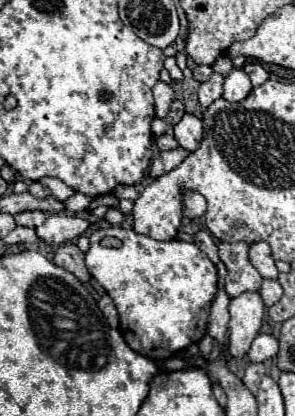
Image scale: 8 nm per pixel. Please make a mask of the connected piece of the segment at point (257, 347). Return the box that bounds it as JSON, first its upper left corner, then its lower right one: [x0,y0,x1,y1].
[249,333,279,363]

